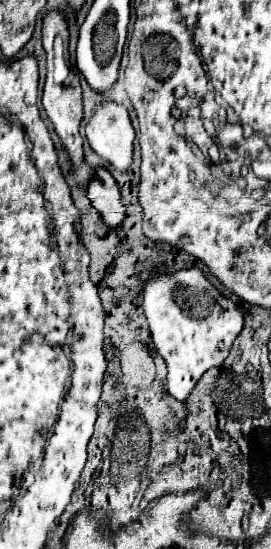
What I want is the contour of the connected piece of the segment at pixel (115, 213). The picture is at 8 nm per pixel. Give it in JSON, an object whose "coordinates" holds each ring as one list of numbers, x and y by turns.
{"coordinates":[[104,167,96,169,92,185,88,187,88,199,108,227,116,229,122,225,126,217,126,207,120,201,120,187]]}

